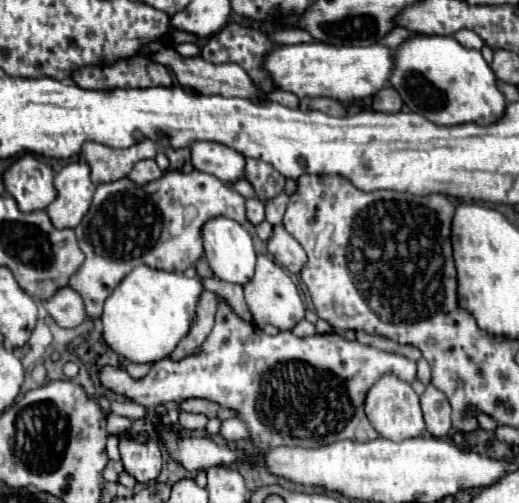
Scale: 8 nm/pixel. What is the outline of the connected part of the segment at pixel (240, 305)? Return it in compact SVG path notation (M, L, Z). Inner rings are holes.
M201 278L203 282L203 288L209 290L209 292L215 292L219 294L233 310L239 318L243 320L251 320L251 314L249 314L249 308L245 304L245 296L243 296L243 288L239 284L229 284L229 282L223 282L219 278Z

